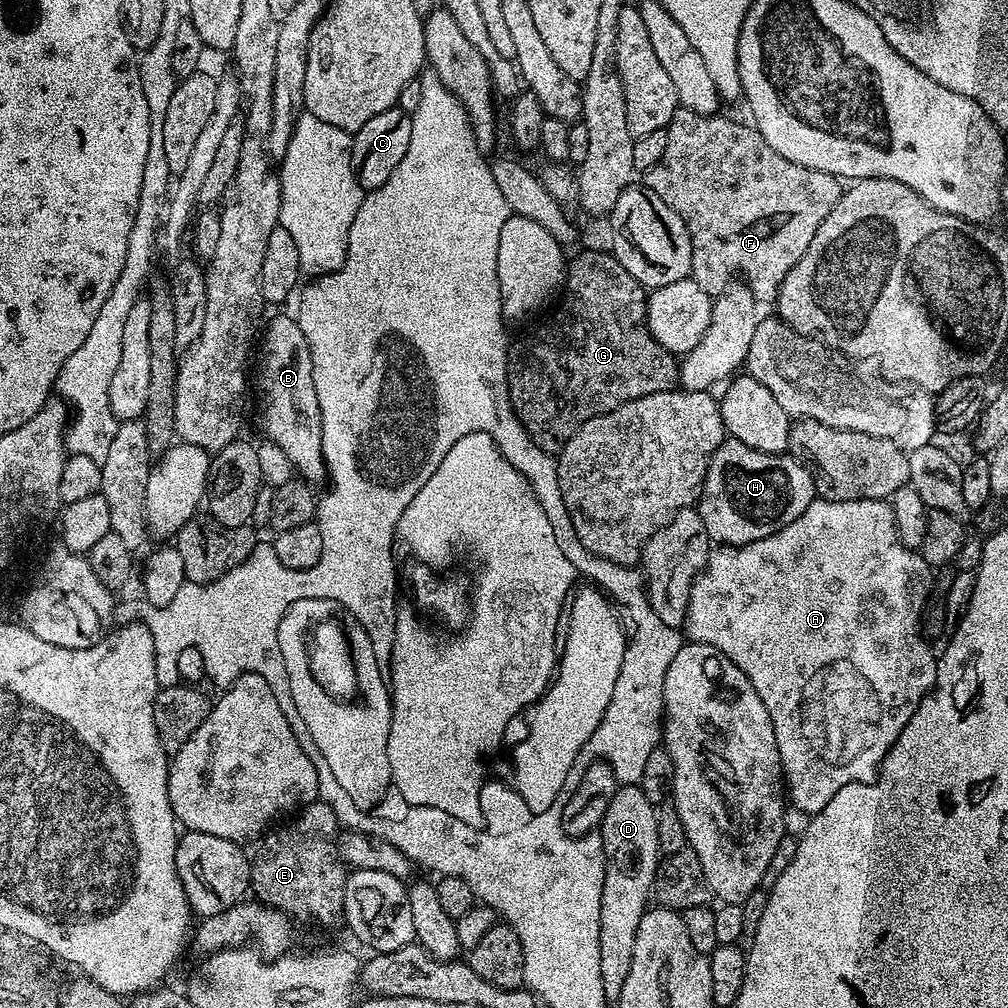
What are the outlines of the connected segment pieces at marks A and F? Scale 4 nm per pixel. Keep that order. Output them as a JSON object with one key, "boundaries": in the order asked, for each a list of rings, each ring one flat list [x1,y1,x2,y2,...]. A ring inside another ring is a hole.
{"boundaries":[[[821,500,810,502,806,510,790,526,782,526,774,534,758,542,739,546,720,546,709,551,708,565,703,568,692,584,688,599,688,613,684,619,683,631,694,644,714,646,750,678,750,686,758,690,758,698,770,714,774,726,774,738,778,742,780,765,784,767,786,796,791,807,809,814,822,810,842,786,851,784,871,784,876,779,884,756,892,749,898,734,910,722,914,710,924,701,936,686,937,653,932,653,933,645,925,640,920,622,928,594,934,583,934,568,928,564,919,551,907,548,898,538,892,506,888,500]],[[679,107,672,115,667,129,666,150,662,153,660,161,646,173,646,186,650,190,654,190,654,194,658,194,658,198,662,198,662,202,666,202,666,206,670,206,670,210,674,210,674,214,678,214,678,218,682,218,682,222,690,234,690,246,692,247,690,279,698,282,698,286,702,286,702,290,706,290,709,296,715,298,729,284,733,283,734,278,739,277,752,291,752,296,757,302,761,305,775,305,776,296,780,292,780,283,786,278,786,274,790,274,790,270,796,265,798,258,802,258,802,254,806,254,806,246,810,246,810,242,814,242,814,234,818,230,818,226,822,226,826,214,830,214,830,210,834,210,842,191,841,181,822,170,810,170,806,166,798,166,798,162,790,162,786,158,782,158,782,154,778,154,778,150,774,150,774,146,770,146,770,142,766,142,766,138,762,138,762,134,757,132,751,123,739,124,736,120,727,120,724,114,714,116,694,114,694,110]]]}

